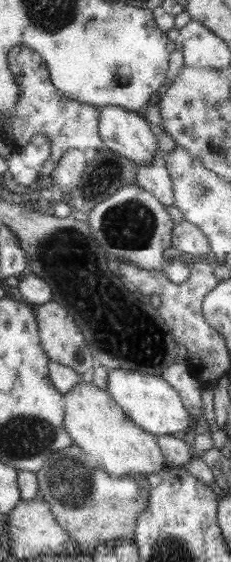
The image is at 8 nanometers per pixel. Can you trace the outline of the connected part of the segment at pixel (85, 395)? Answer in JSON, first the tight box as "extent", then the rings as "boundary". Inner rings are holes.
{"extent":[65,378,168,477],"boundary":[[[84,378],[65,394],[66,430],[76,446],[90,453],[111,476],[124,477],[133,474],[150,475],[168,466],[157,437],[138,426],[122,409],[108,389],[100,389]]]}

